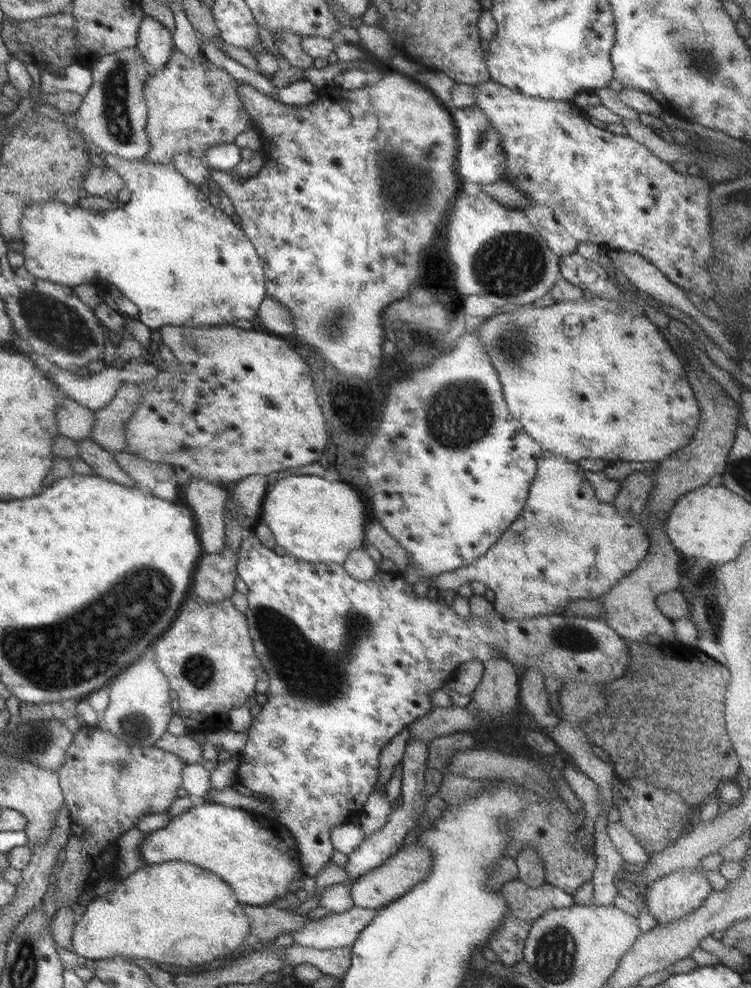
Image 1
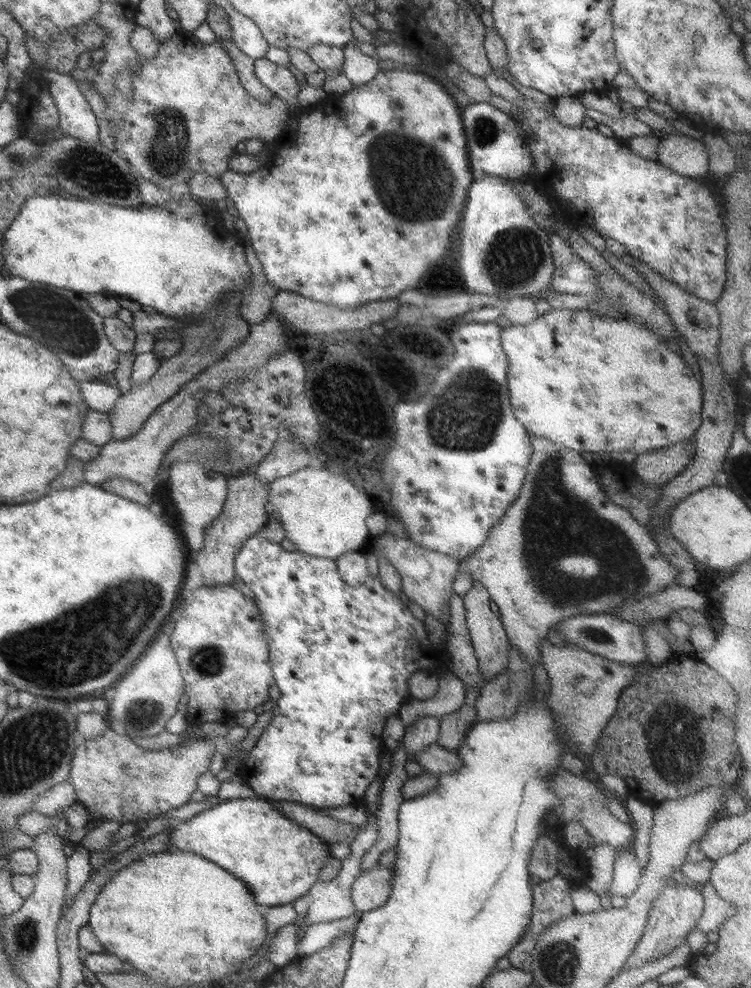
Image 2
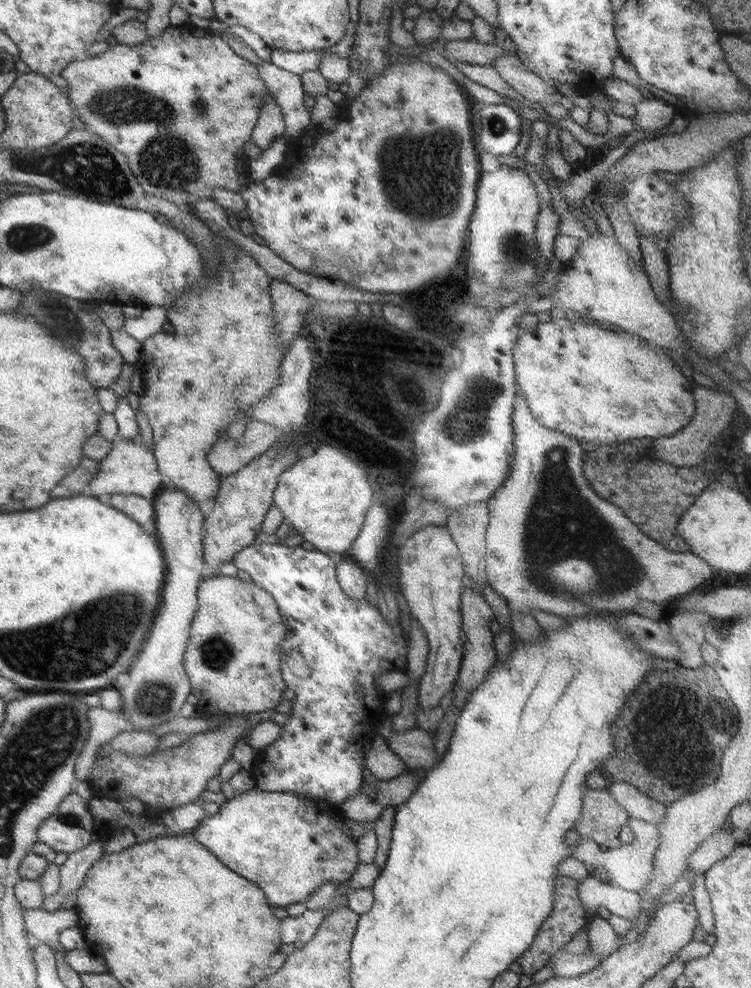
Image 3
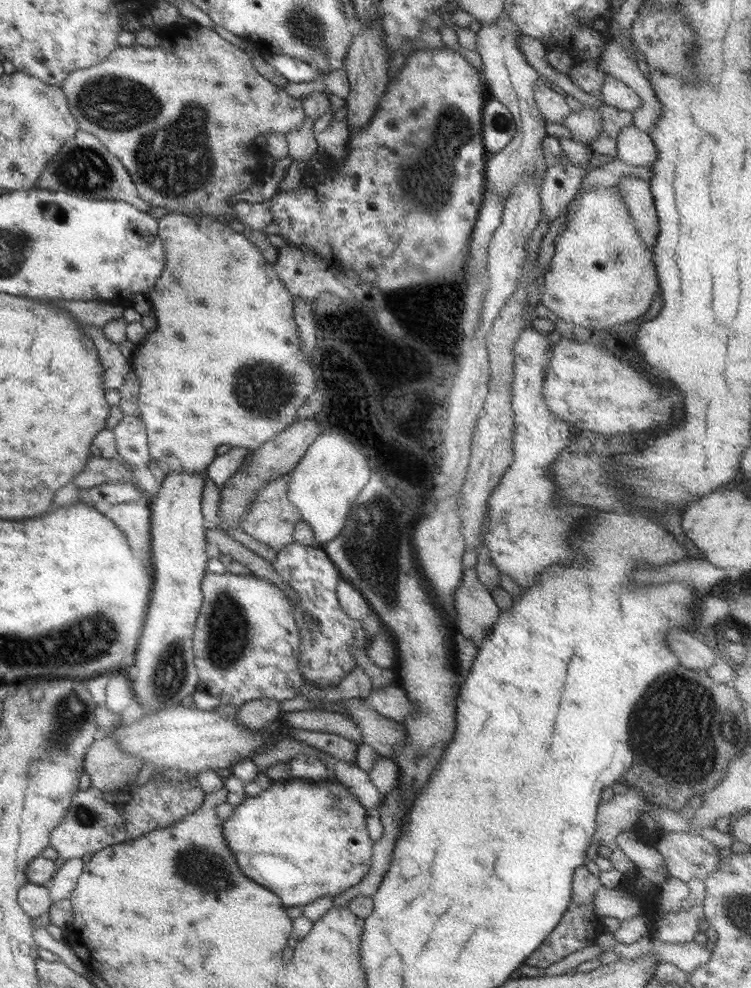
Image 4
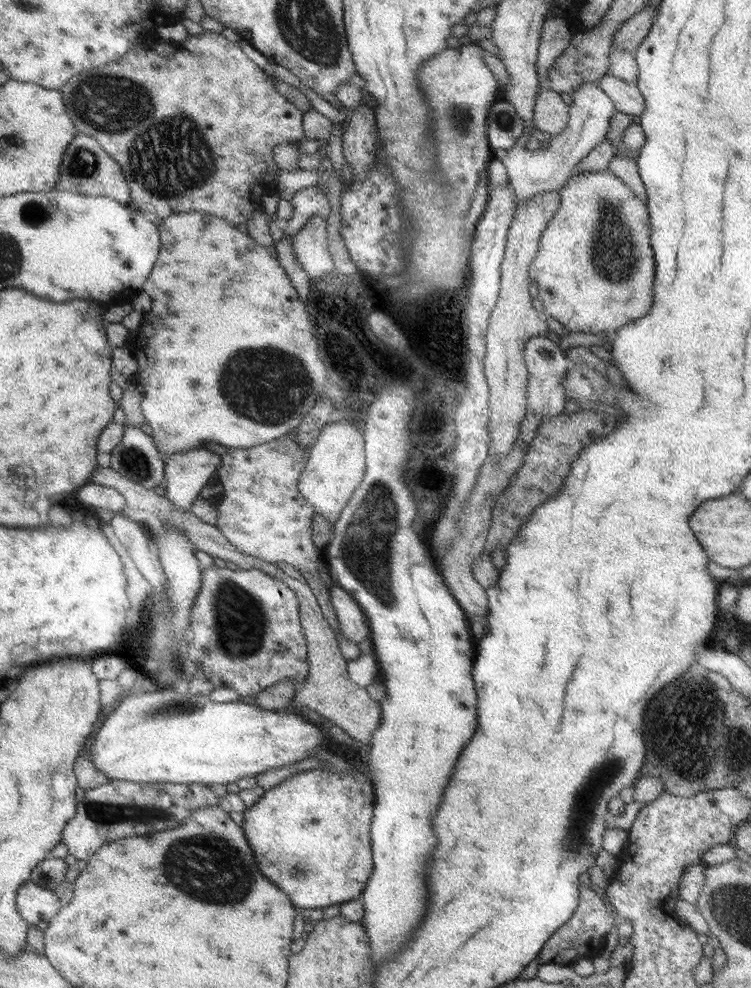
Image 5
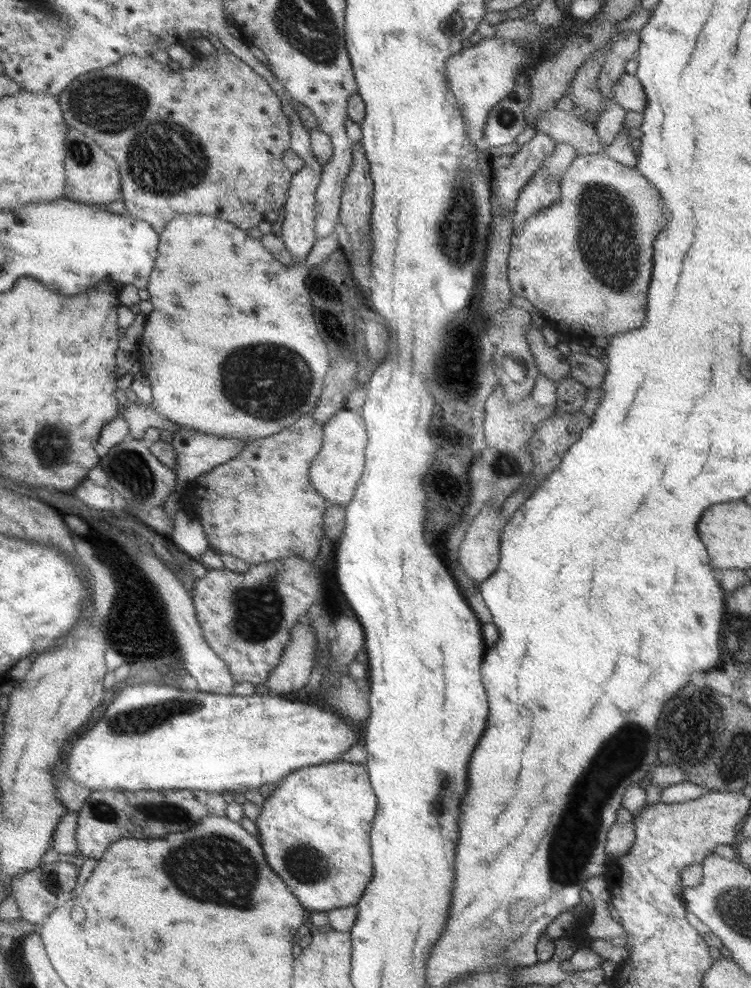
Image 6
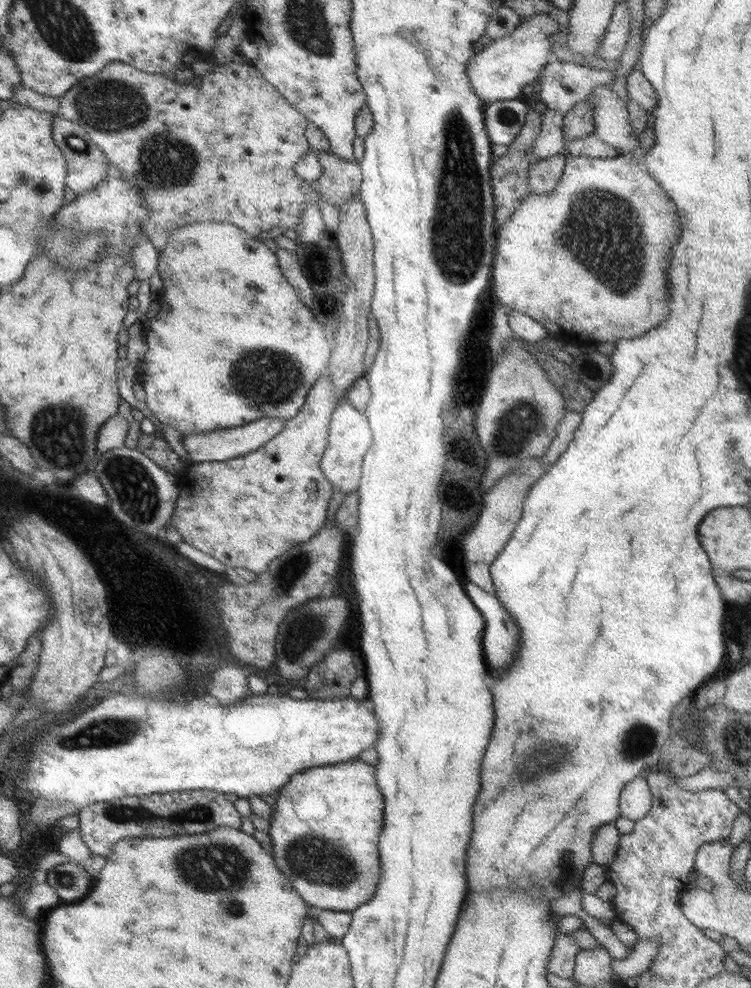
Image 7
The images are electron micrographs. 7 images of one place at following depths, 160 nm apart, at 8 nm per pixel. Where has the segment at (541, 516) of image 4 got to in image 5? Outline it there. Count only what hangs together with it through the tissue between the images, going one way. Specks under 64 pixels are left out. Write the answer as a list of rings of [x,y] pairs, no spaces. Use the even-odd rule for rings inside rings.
[[[541,335],[533,336],[526,342],[524,363],[528,370],[526,410],[539,414],[541,421],[562,414],[566,400],[562,382],[567,371],[571,370],[575,364],[555,343]]]

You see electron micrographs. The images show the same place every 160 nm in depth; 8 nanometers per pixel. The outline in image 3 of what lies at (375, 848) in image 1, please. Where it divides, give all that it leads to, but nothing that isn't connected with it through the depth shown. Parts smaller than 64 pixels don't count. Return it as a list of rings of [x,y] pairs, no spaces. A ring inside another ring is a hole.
[[[431,526],[405,539],[397,549],[397,566],[399,593],[407,602],[411,618],[423,628],[429,648],[425,674],[418,684],[418,706],[437,707],[439,699],[454,686],[463,657],[459,640],[462,558],[447,527]]]

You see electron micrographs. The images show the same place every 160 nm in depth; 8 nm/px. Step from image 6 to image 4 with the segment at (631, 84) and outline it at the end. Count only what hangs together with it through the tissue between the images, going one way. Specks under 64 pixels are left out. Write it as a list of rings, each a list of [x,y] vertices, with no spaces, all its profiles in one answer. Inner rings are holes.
[[[608,74],[603,79],[599,97],[605,105],[629,113],[637,111],[642,106],[640,96],[632,88]]]

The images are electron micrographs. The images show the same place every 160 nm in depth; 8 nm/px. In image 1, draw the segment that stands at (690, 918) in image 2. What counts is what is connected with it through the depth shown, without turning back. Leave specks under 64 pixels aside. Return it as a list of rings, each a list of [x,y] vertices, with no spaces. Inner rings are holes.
[[[699,866],[679,869],[644,886],[643,900],[649,911],[648,914],[655,919],[656,924],[666,924],[666,922],[677,920],[702,905],[712,889],[709,887],[708,880],[700,875],[701,871]]]

